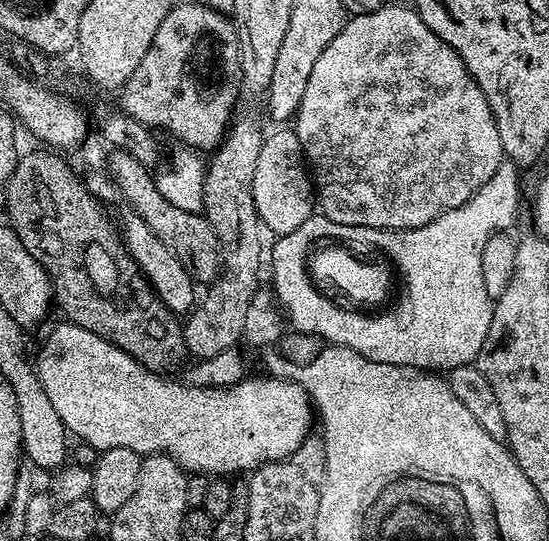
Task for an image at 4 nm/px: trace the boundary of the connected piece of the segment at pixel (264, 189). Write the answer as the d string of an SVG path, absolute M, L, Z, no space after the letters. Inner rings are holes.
M290 127L278 129L263 138L259 162L253 176L253 202L263 226L275 236L291 234L313 216L316 199L313 180L305 162L305 153L299 135Z

